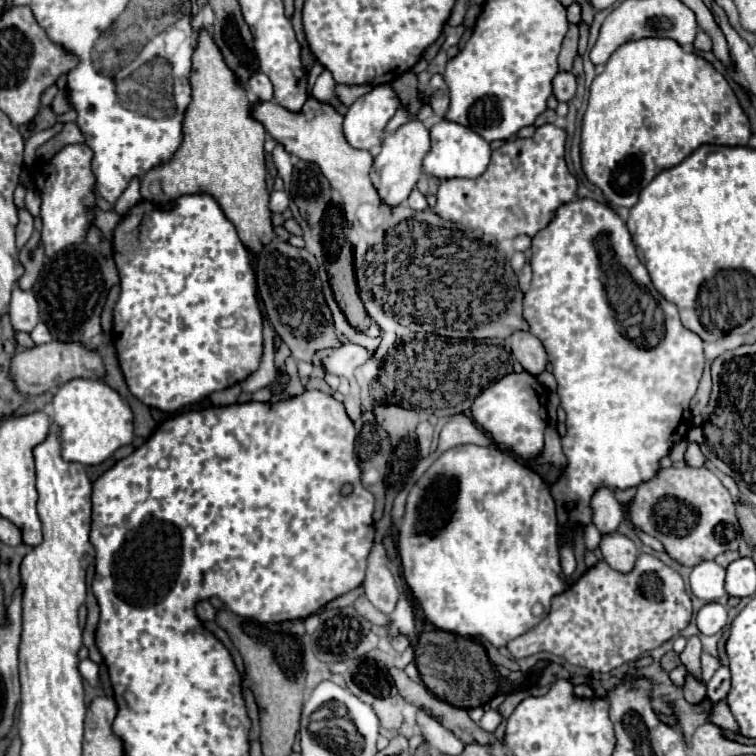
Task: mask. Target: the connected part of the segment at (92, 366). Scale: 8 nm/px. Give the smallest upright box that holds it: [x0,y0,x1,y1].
[9,343,101,397]

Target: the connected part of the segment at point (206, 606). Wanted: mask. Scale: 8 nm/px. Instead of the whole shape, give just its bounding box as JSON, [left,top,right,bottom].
[195,601,215,621]

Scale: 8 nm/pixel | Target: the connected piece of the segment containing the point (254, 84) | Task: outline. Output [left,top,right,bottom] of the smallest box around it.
[247,71,273,101]

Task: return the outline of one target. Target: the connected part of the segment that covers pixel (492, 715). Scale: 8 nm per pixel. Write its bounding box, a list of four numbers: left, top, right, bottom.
[481,709,503,733]

